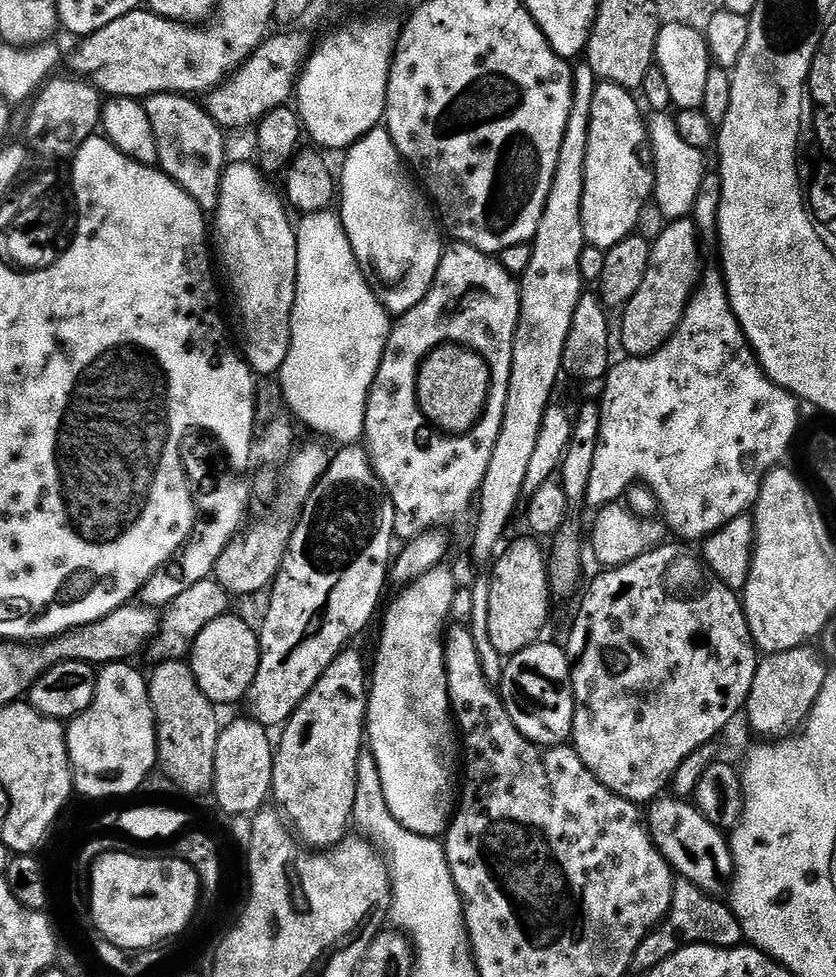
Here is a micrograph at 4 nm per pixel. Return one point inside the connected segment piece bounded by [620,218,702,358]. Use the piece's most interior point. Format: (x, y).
(651, 316)

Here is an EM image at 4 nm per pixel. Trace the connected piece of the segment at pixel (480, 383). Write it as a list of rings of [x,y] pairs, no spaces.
[[[445,342],[424,357],[416,374],[416,397],[423,416],[439,431],[464,435],[483,416],[490,391],[490,370],[487,362],[458,342]]]

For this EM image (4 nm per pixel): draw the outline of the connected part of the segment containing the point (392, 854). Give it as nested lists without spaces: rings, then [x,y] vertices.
[[[371,754],[361,755],[358,774],[359,791],[356,794],[354,820],[373,836],[371,839],[386,857],[394,912],[400,915],[401,929],[405,933],[416,932],[420,940],[456,940],[456,932],[460,932],[460,919],[464,917],[464,906],[461,903],[461,889],[456,889],[452,881],[453,869],[445,845],[439,839],[406,830],[388,815],[386,798],[380,792],[376,775],[376,759]]]

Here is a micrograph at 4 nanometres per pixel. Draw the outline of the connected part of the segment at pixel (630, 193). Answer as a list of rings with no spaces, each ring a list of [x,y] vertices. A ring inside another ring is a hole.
[[[600,82],[592,92],[588,104],[588,149],[584,163],[584,197],[582,198],[582,226],[584,239],[601,250],[609,250],[637,231],[636,223],[644,212],[644,203],[649,203],[654,192],[654,172],[646,159],[646,145],[649,143],[646,116],[640,113],[636,100],[629,89]]]

